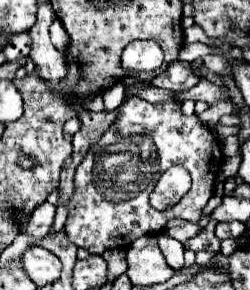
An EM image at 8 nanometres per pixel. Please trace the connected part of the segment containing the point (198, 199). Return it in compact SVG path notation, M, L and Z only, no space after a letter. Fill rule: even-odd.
M129 97L127 101L119 105L113 125L107 129L107 133L103 133L103 137L95 145L89 147L85 159L77 167L75 195L69 203L69 217L65 223L65 233L69 241L73 241L81 249L87 249L89 253L101 255L107 249L115 249L115 247L125 249L141 235L161 233L165 229L165 223L173 217L185 219L189 223L197 223L203 207L213 195L213 185L221 167L221 159L223 159L223 153L221 153L219 141L213 137L213 133L207 127L203 127L197 115L191 115L191 117L183 115L179 101L147 103L137 97ZM171 165L185 167L193 177L193 187L175 207L167 211L155 211L149 205L149 195L157 179L161 177L161 173L169 169Z

